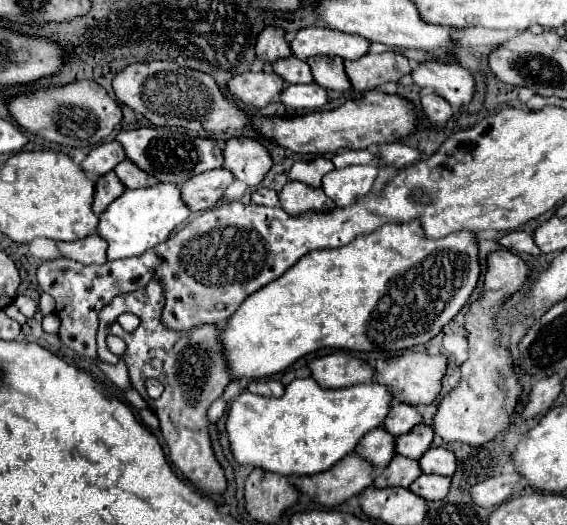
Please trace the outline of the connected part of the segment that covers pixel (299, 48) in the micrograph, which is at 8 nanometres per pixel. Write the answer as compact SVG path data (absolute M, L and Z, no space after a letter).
M307 27L301 29L295 39L289 43L295 57L307 61L315 55L337 55L344 60L355 60L369 51L369 41L357 35L345 35L341 31L325 27Z

